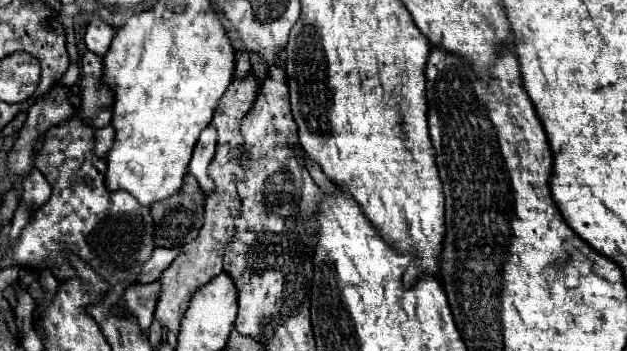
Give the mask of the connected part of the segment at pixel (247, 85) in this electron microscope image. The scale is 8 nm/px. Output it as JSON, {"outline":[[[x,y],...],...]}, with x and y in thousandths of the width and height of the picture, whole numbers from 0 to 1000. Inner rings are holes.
{"outline":[[[397,202],[388,225],[372,225],[368,242],[362,248],[359,271],[349,282],[340,328],[340,356],[349,379],[349,407],[343,447],[333,470],[333,504],[340,510],[340,544],[330,556],[327,578],[327,635],[305,692],[298,692],[298,715],[289,721],[257,783],[257,846],[250,858],[250,886],[247,903],[266,932],[270,943],[282,949],[289,903],[295,897],[295,875],[301,869],[305,840],[327,806],[333,806],[343,783],[356,772],[356,721],[359,704],[372,687],[375,670],[375,618],[384,601],[384,567],[375,533],[375,504],[388,504],[388,476],[381,464],[391,419],[391,396],[381,373],[384,339],[400,316],[410,271],[410,225],[404,202]]]}

